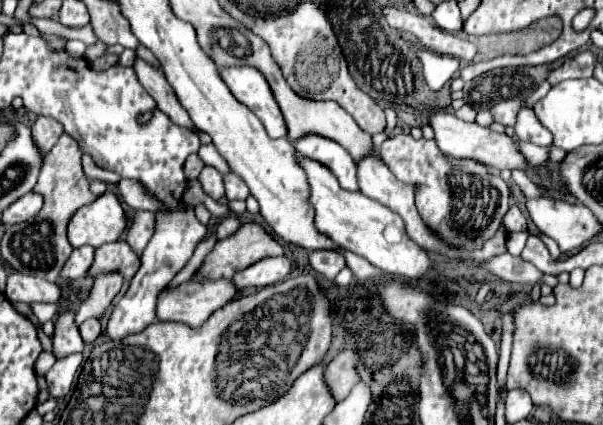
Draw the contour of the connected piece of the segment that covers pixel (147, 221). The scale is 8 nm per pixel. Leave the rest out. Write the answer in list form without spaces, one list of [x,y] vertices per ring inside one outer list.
[[[142,210],[136,212],[136,218],[134,218],[134,222],[130,224],[130,228],[126,232],[126,242],[130,244],[130,248],[138,256],[142,256],[142,250],[146,248],[148,240],[152,238],[154,224],[156,224],[156,216],[152,212],[142,212]]]

